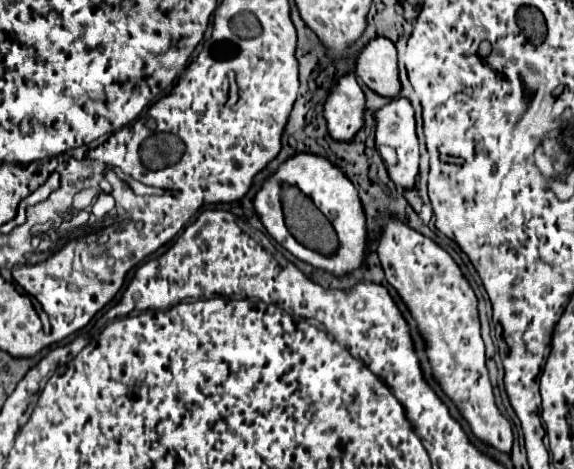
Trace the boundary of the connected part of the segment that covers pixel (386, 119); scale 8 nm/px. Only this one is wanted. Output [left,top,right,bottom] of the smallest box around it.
[374,96,420,188]

